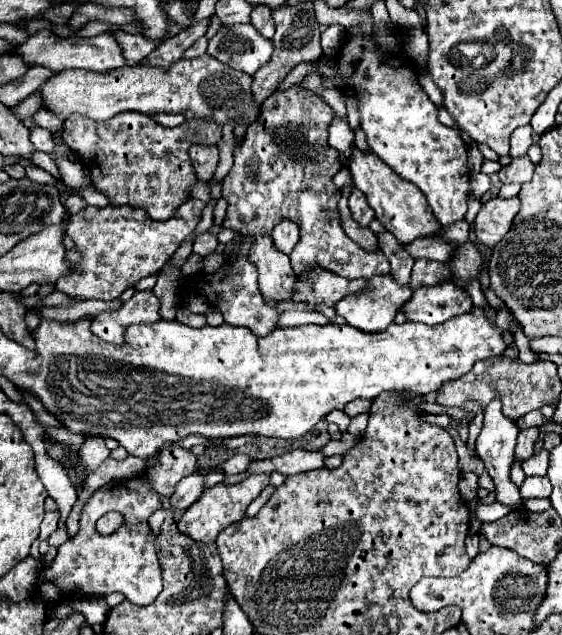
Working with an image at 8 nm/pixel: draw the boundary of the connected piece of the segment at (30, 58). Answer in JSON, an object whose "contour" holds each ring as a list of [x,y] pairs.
{"contour":[[[40,30],[40,32],[32,34],[24,44],[20,44],[16,48],[16,52],[24,56],[26,64],[30,64],[30,66],[40,64],[40,66],[46,66],[54,72],[60,72],[66,68],[86,68],[86,70],[102,72],[102,70],[114,70],[114,68],[126,66],[124,52],[112,34],[100,34],[100,36],[92,36],[92,38],[70,36],[70,38],[56,40],[52,30]]]}

